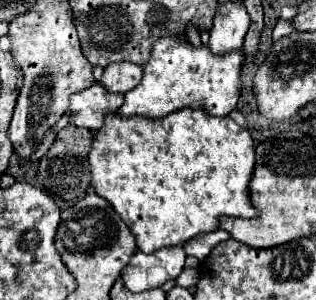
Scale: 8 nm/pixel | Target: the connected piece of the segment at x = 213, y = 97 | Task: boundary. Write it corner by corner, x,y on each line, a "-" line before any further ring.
169,36
153,44
151,60
145,66
143,80
125,94
119,116
163,118
181,108
201,108
209,116
227,116
235,110
241,90
241,62
243,52
231,52
223,58
213,56
207,46
195,48
189,42

